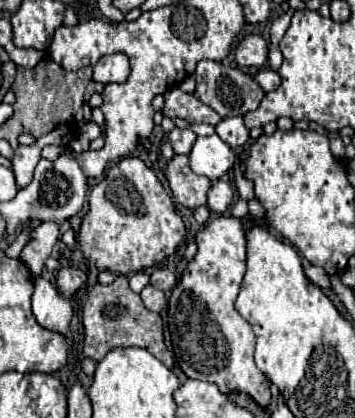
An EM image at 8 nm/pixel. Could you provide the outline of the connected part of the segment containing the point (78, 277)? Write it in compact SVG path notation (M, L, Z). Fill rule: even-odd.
M61 267L59 273L57 273L57 279L55 279L55 285L65 297L73 297L81 289L81 285L85 281L87 281L87 275L81 269L77 269L77 267Z

